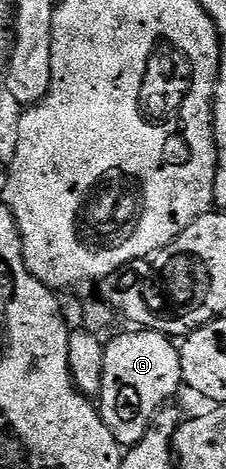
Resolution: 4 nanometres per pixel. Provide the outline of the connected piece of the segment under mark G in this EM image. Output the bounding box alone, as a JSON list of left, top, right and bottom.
[99,329,182,449]

